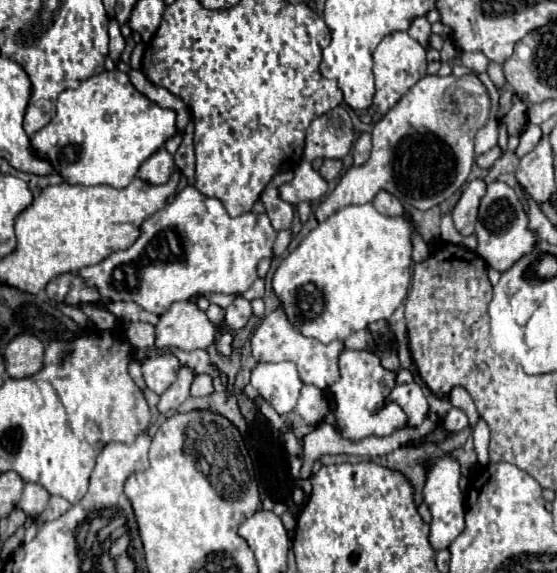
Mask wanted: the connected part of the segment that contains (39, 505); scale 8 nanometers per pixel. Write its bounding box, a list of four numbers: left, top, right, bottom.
[19,482,49,516]

